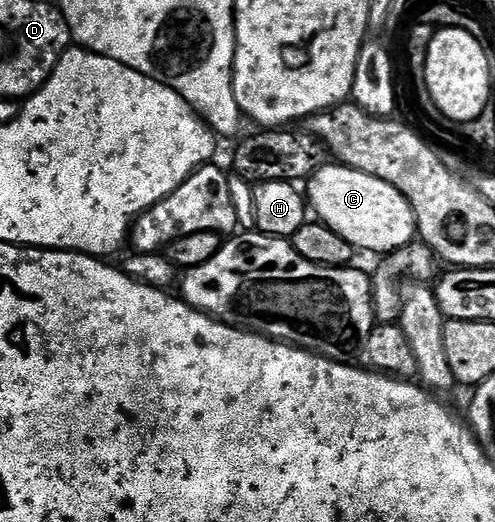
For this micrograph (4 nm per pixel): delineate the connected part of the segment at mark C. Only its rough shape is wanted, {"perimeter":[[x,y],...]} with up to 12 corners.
{"perimeter":[[339,162],[310,176],[315,218],[357,252],[417,238],[394,185]]}

